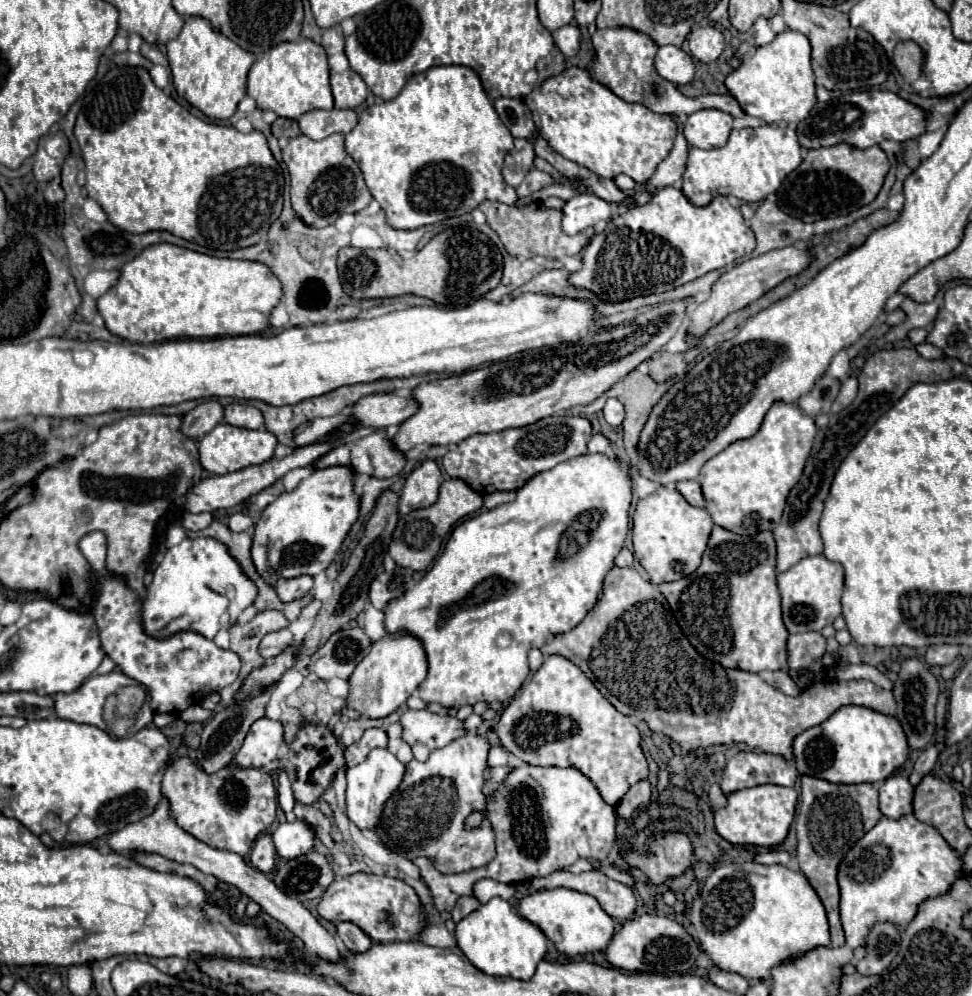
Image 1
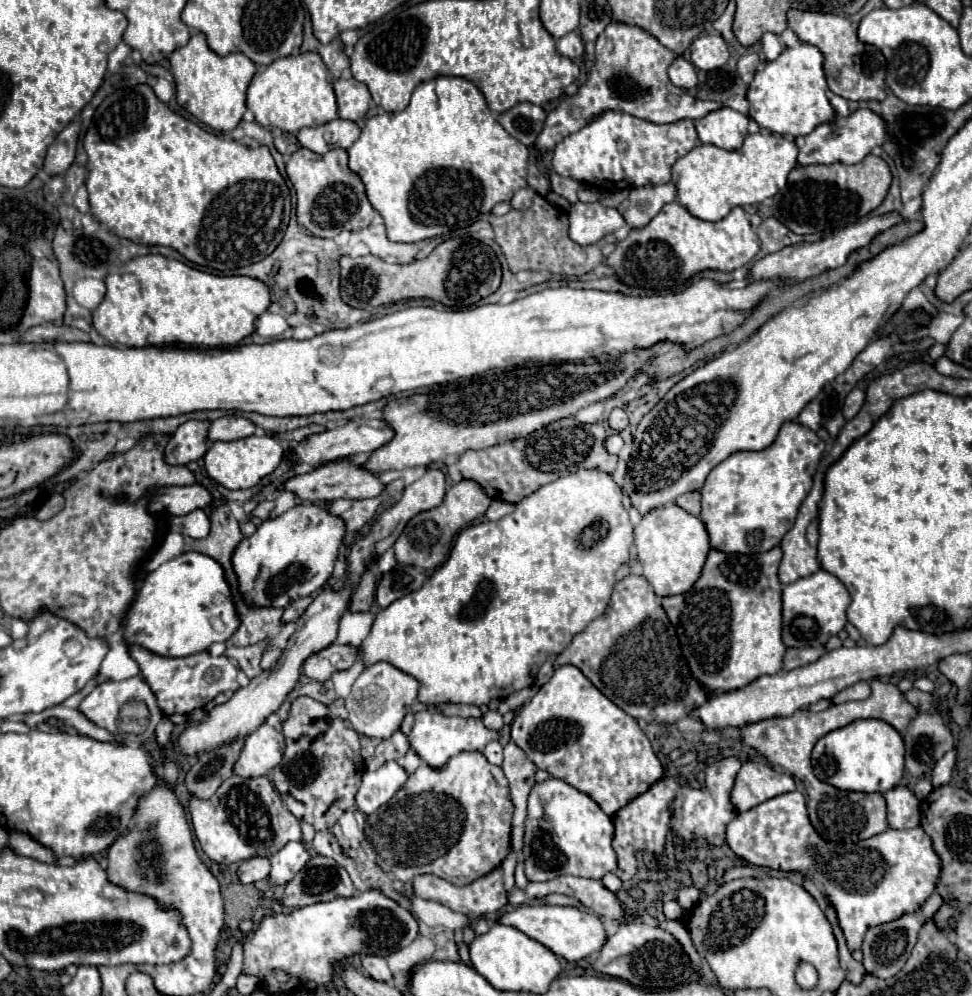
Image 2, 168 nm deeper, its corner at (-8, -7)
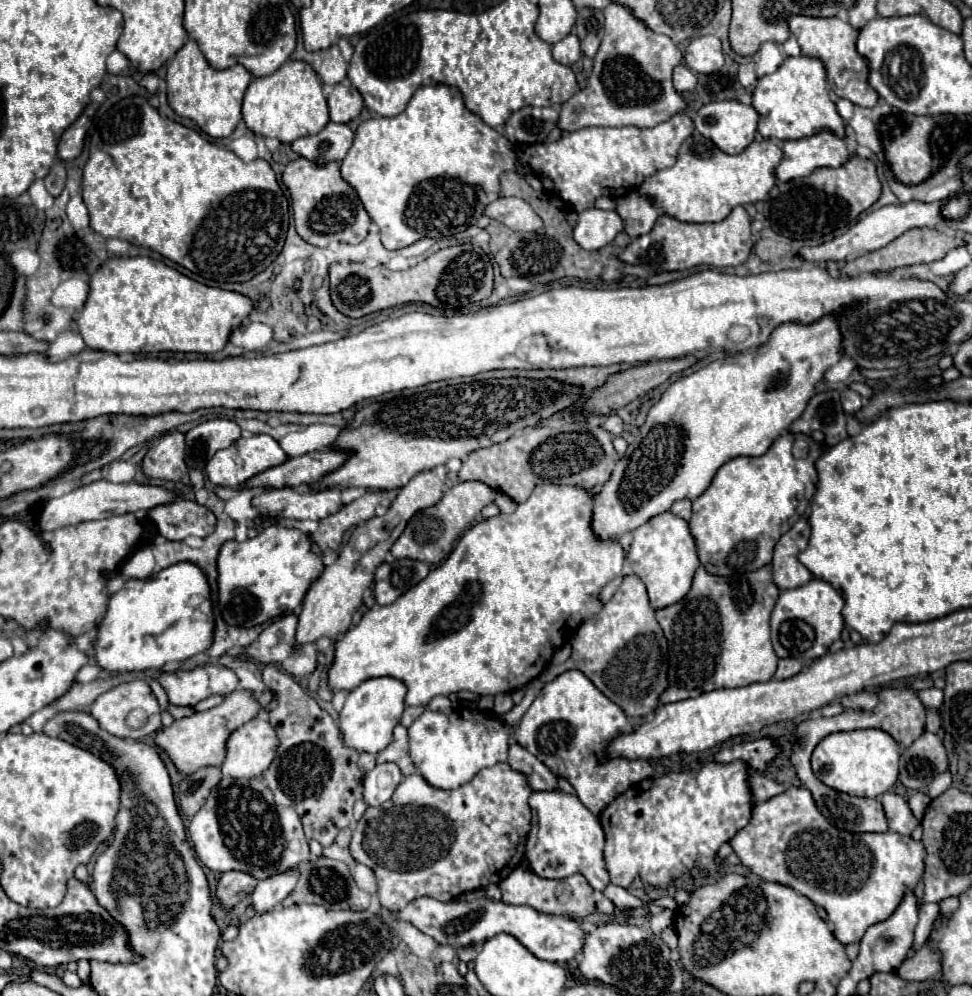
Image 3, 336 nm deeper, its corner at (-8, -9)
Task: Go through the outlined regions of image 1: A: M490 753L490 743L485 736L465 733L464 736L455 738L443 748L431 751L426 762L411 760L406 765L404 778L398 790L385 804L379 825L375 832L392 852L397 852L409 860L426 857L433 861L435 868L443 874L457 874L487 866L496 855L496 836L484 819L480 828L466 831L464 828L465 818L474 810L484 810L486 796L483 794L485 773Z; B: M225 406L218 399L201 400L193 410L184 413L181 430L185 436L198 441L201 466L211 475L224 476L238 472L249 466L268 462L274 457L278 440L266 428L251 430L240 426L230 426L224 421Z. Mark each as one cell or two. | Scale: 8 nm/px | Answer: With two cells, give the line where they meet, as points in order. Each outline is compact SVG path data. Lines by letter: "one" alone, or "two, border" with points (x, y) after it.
A: one
B: two, border (223, 421), (217, 423), (197, 440)

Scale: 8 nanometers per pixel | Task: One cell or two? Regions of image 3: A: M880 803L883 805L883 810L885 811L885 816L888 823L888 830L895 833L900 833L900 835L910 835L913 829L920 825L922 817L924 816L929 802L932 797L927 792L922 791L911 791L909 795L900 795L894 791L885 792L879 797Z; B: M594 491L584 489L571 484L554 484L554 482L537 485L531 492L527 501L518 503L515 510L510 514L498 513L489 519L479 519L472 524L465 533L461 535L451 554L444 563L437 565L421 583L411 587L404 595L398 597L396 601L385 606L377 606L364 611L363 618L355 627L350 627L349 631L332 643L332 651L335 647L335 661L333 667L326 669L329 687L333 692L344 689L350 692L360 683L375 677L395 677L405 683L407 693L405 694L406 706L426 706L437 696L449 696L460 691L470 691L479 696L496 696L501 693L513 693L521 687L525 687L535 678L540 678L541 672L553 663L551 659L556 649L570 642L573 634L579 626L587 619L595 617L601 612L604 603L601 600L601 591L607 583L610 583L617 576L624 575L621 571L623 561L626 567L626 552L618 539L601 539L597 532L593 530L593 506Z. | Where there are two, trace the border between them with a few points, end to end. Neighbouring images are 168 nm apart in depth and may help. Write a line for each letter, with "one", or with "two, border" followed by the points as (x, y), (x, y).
A: two, border (907, 795), (908, 806), (920, 821)
B: one

